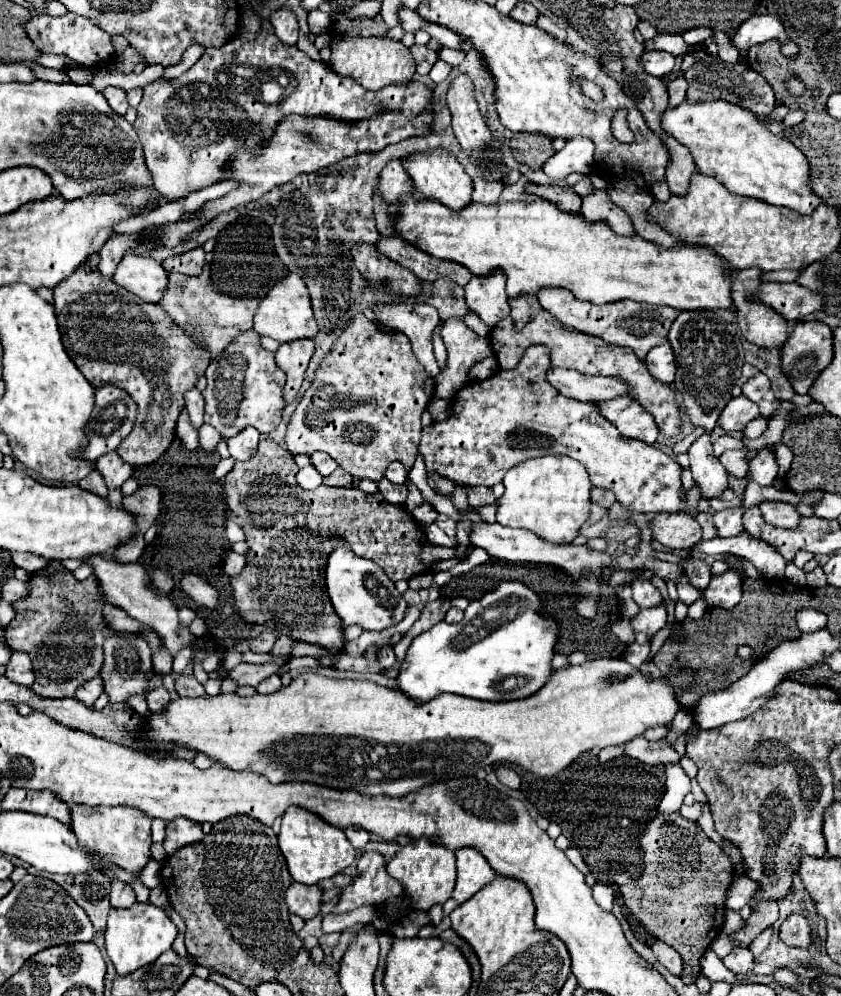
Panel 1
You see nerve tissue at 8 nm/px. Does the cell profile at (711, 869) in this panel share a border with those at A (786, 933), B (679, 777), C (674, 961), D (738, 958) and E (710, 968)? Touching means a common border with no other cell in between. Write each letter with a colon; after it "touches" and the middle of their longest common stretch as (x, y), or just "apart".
A: apart
B: touches (668, 813)
C: touches (675, 950)
D: apart
E: touches (701, 959)

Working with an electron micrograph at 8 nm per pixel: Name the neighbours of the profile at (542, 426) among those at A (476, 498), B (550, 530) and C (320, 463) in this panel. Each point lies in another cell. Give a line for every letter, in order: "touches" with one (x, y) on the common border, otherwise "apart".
A: touches (479, 485)
B: touches (539, 456)
C: apart

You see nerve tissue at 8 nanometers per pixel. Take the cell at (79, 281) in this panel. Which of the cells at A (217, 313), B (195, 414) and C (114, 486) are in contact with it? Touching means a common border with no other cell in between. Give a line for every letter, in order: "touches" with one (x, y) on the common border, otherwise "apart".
A: touches (185, 331)
B: touches (184, 394)
C: touches (123, 459)

